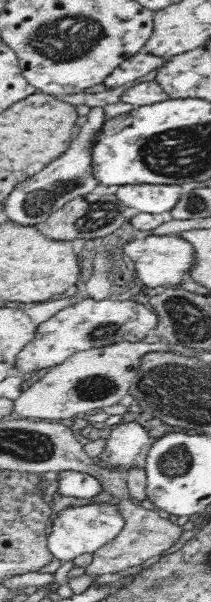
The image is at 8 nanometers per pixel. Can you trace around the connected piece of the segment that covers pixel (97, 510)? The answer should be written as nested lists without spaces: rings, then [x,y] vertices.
[[[111,502],[89,503],[88,505],[68,505],[58,511],[52,520],[52,532],[48,536],[48,549],[54,558],[62,564],[72,562],[80,554],[91,554],[107,542],[119,536],[125,526],[125,517],[121,509]]]

